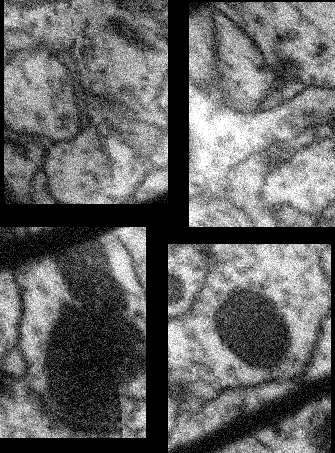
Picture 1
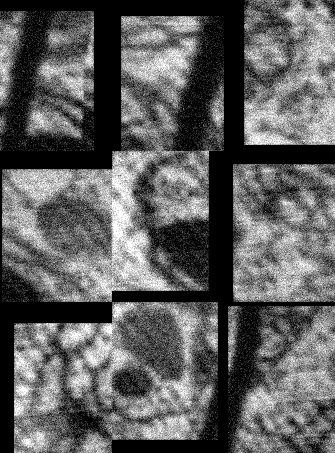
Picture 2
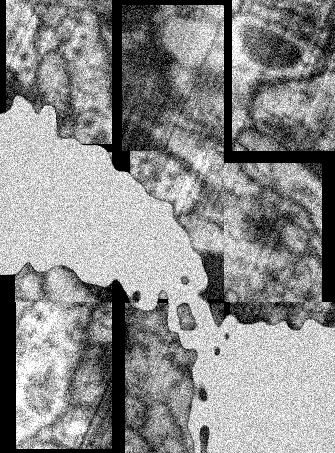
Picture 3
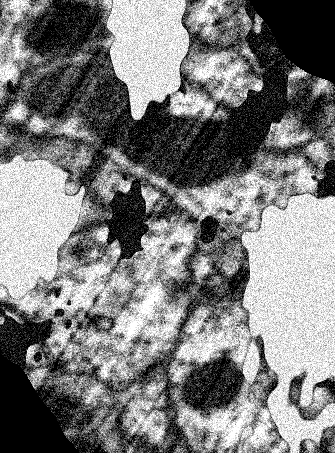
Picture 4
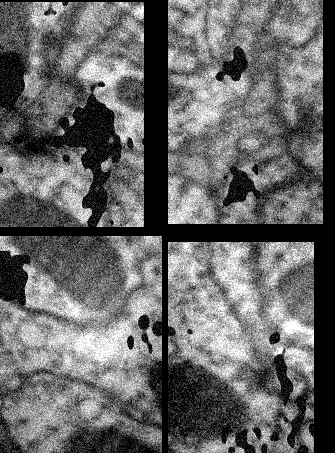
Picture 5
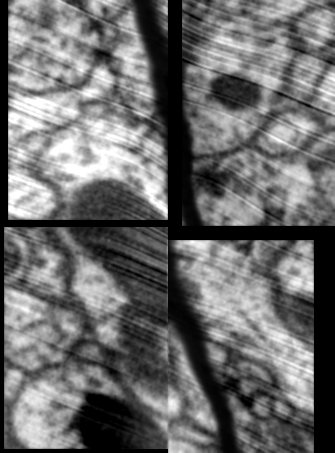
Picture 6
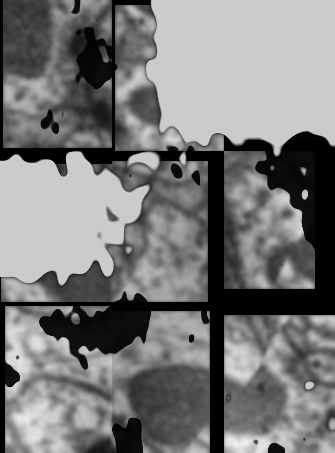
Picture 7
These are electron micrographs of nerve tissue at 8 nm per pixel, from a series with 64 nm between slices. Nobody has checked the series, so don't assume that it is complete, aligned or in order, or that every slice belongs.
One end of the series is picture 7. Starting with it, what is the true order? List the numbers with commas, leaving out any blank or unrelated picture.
7, 5, 2, 3, 6, 4, 1

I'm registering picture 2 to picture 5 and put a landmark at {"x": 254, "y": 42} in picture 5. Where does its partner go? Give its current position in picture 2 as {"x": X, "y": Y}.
{"x": 36, "y": 346}

